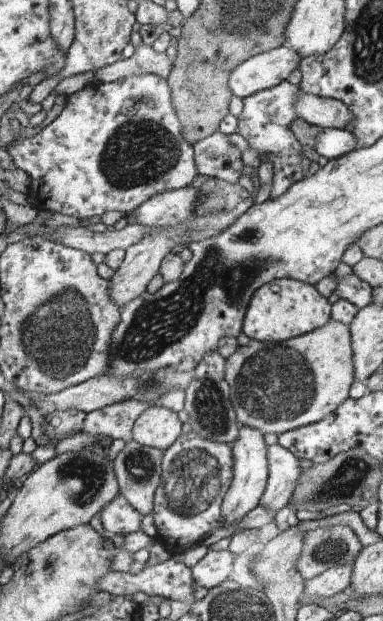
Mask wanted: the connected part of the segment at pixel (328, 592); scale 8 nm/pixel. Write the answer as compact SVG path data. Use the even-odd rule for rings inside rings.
M354 563L337 564L325 571L321 576L316 576L307 582L305 594L317 596L317 598L331 598L343 591L350 591L353 584Z

